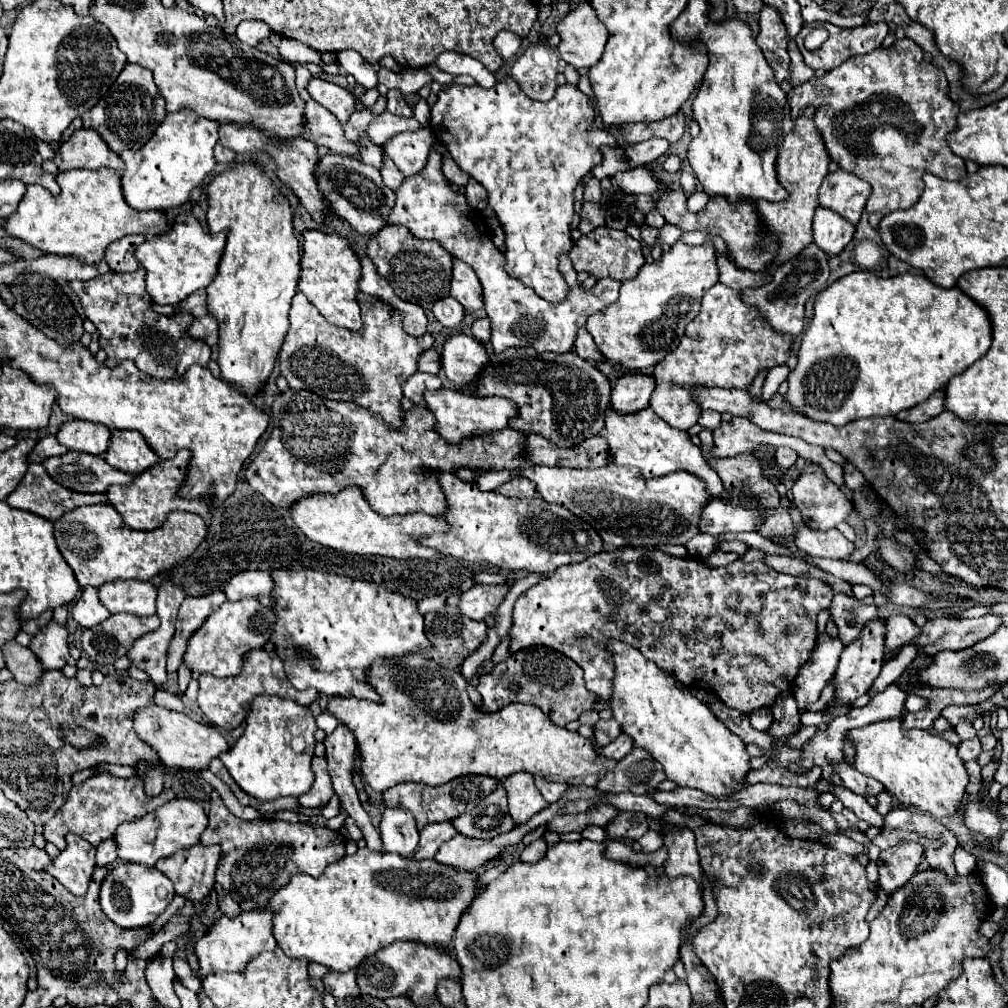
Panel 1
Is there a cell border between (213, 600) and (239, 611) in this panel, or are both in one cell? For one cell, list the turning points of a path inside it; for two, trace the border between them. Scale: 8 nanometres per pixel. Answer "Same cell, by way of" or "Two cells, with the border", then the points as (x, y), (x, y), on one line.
Two cells, with the border (182, 663), (189, 637), (192, 637), (193, 633), (196, 633), (197, 629), (201, 628), (201, 625), (204, 624), (209, 615), (212, 615), (228, 600)

